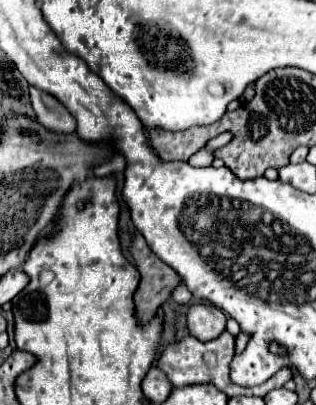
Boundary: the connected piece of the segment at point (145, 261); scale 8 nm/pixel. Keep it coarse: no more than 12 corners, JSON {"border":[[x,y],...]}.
{"border":[[139,232],[129,252],[141,274],[133,296],[139,324],[157,308],[181,276],[149,250]]}

